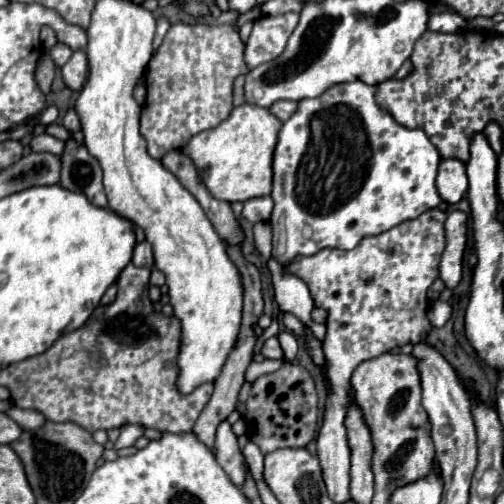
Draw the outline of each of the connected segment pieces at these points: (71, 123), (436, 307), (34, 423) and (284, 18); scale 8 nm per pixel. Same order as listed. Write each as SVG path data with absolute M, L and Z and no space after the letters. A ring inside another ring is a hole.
M74 107L72 109L68 109L68 113L64 115L64 121L62 121L62 125L70 131L70 133L76 133L76 131L80 131L80 119L78 119L78 115L76 115L76 111L74 111Z
M434 301L432 305L430 305L430 309L428 309L428 319L430 319L430 323L432 325L436 325L436 327L442 327L448 319L450 319L450 313L452 313L452 309L450 309L450 305L446 303L446 301Z
M12 407L10 411L6 411L22 429L40 429L46 419L42 413L32 411L32 409L20 409L20 407Z
M284 13L278 17L262 15L256 19L244 55L250 69L276 59L284 51L286 41L298 23L298 17L298 13Z

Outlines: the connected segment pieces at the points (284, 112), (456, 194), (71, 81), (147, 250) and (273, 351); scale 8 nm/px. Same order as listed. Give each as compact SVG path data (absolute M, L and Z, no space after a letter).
M276 101L276 103L270 107L270 111L272 111L280 121L286 121L286 119L290 119L290 117L296 113L296 107L298 107L296 101Z
M442 159L436 177L436 187L446 203L458 203L460 199L464 199L468 191L468 177L464 163L460 163L460 159Z
M74 51L74 55L62 67L62 77L70 89L74 89L74 91L82 89L82 85L86 83L86 77L88 77L88 59L86 59L84 51Z
M142 241L134 247L134 255L132 255L132 263L134 265L142 265L142 267L154 267L154 257L152 257L152 245L148 241Z
M270 337L264 341L260 353L266 357L266 359L282 359L282 349L280 349L280 343L276 337Z

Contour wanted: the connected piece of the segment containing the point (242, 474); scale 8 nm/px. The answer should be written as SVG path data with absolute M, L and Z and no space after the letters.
M224 419L224 423L220 423L220 427L216 429L216 441L214 441L214 453L216 459L220 463L220 467L228 473L228 477L232 479L232 483L236 487L242 487L246 481L246 473L248 473L248 463L238 447L238 437L232 431L232 425L228 423L228 419Z

